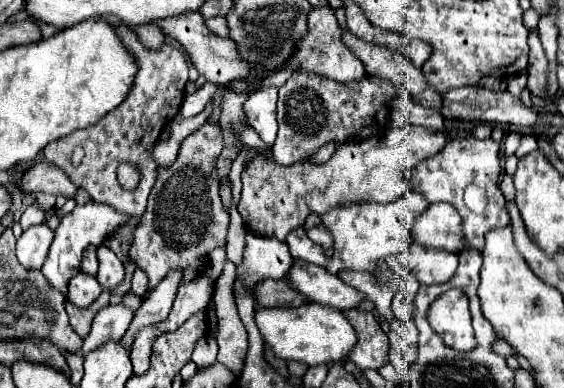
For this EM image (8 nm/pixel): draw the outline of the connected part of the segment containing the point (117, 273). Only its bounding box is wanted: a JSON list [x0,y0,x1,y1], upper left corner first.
[97,247,125,291]

